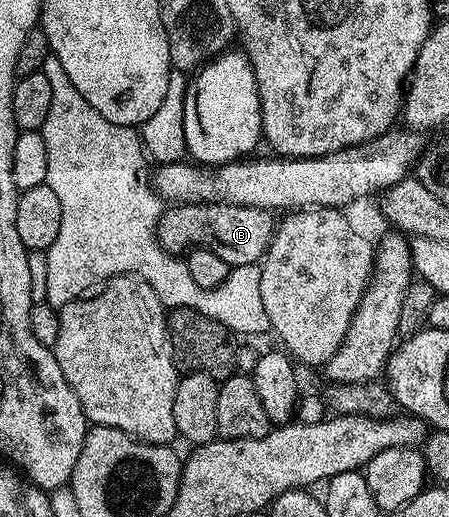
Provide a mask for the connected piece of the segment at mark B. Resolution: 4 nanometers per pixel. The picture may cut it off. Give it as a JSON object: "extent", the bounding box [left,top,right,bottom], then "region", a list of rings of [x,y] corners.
{"extent":[157,204,275,266],"region":[[[178,204],[176,206],[169,206],[162,211],[161,221],[157,223],[157,241],[159,241],[168,252],[174,254],[185,254],[195,248],[206,248],[215,254],[219,254],[219,258],[223,258],[223,262],[227,262],[231,266],[238,264],[256,264],[264,257],[265,252],[269,249],[269,243],[273,240],[275,229],[274,213],[268,208],[252,208],[251,206],[243,206],[242,204]]]}

